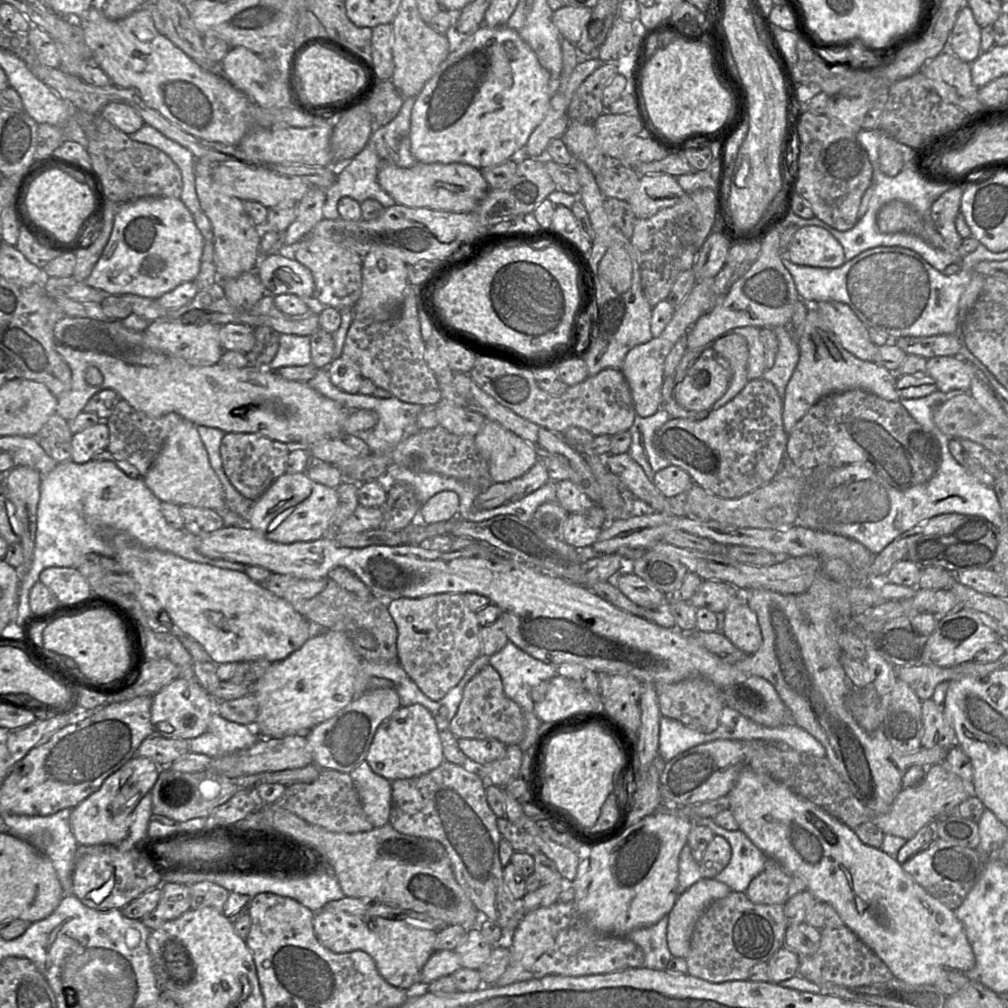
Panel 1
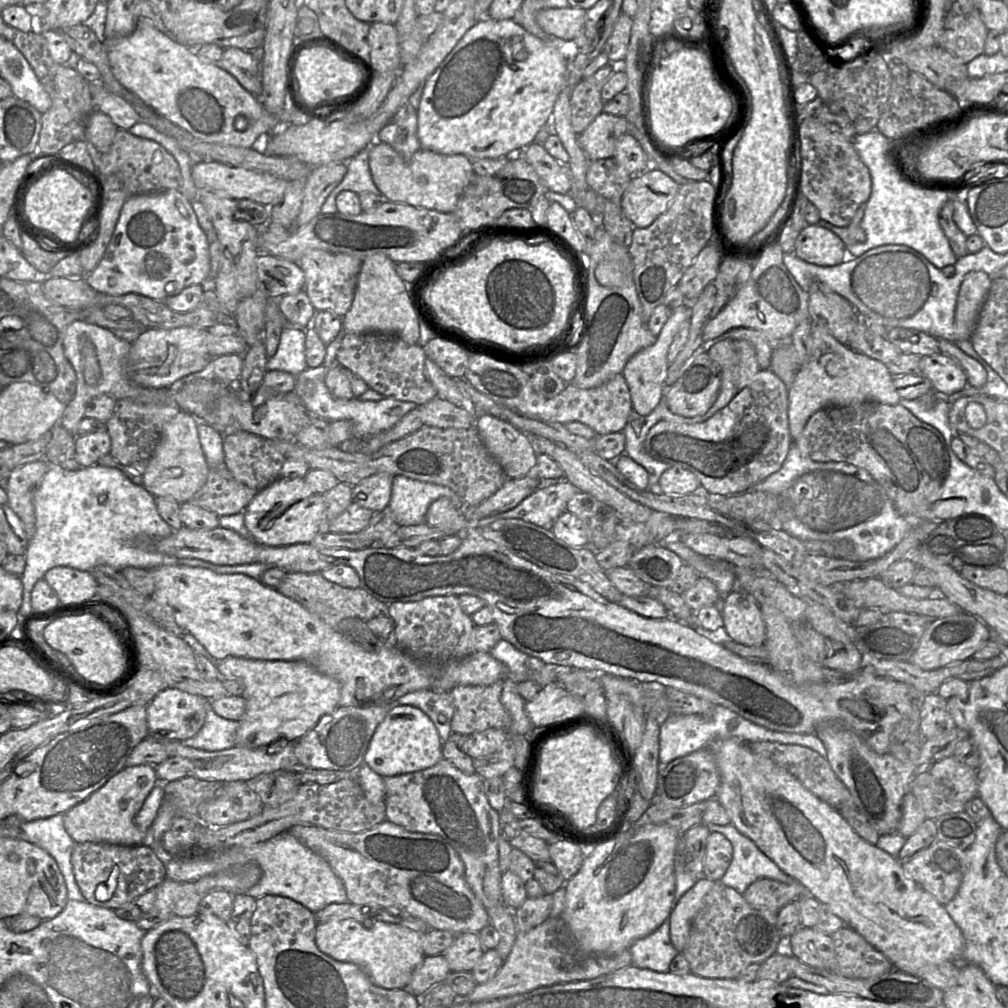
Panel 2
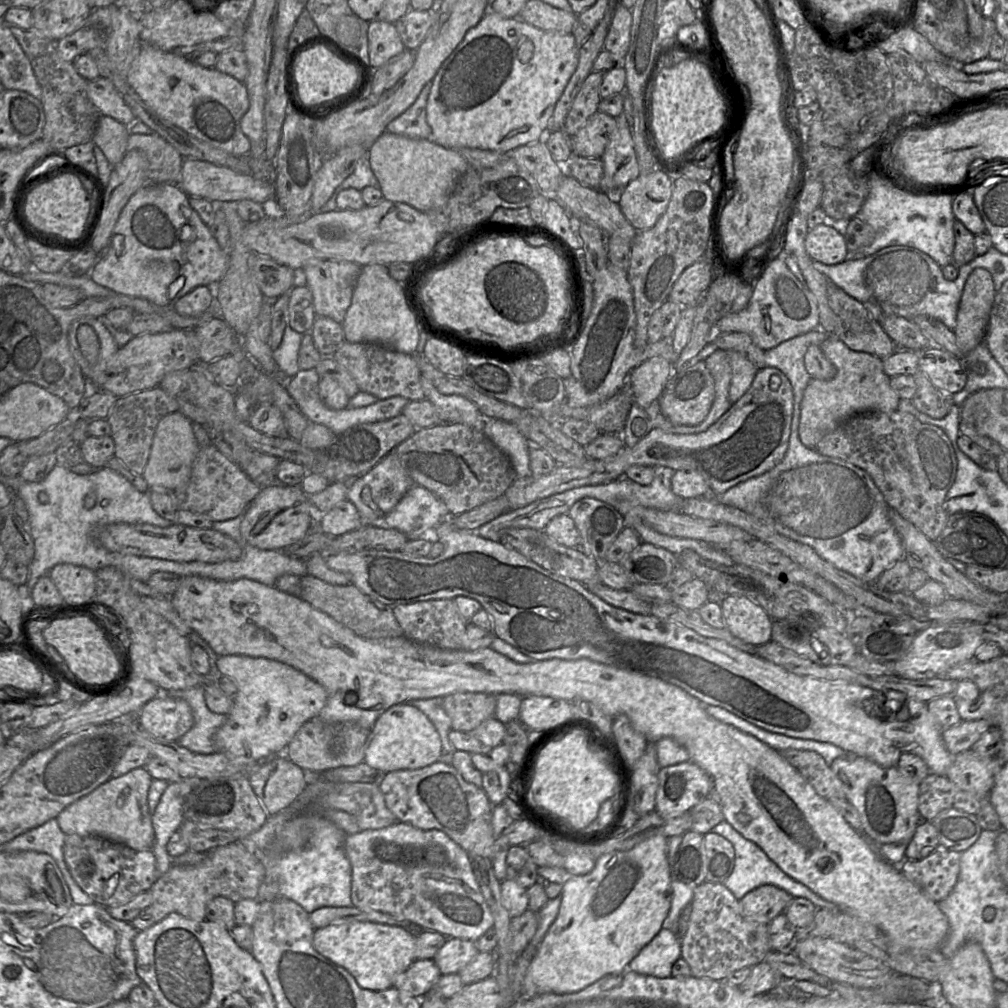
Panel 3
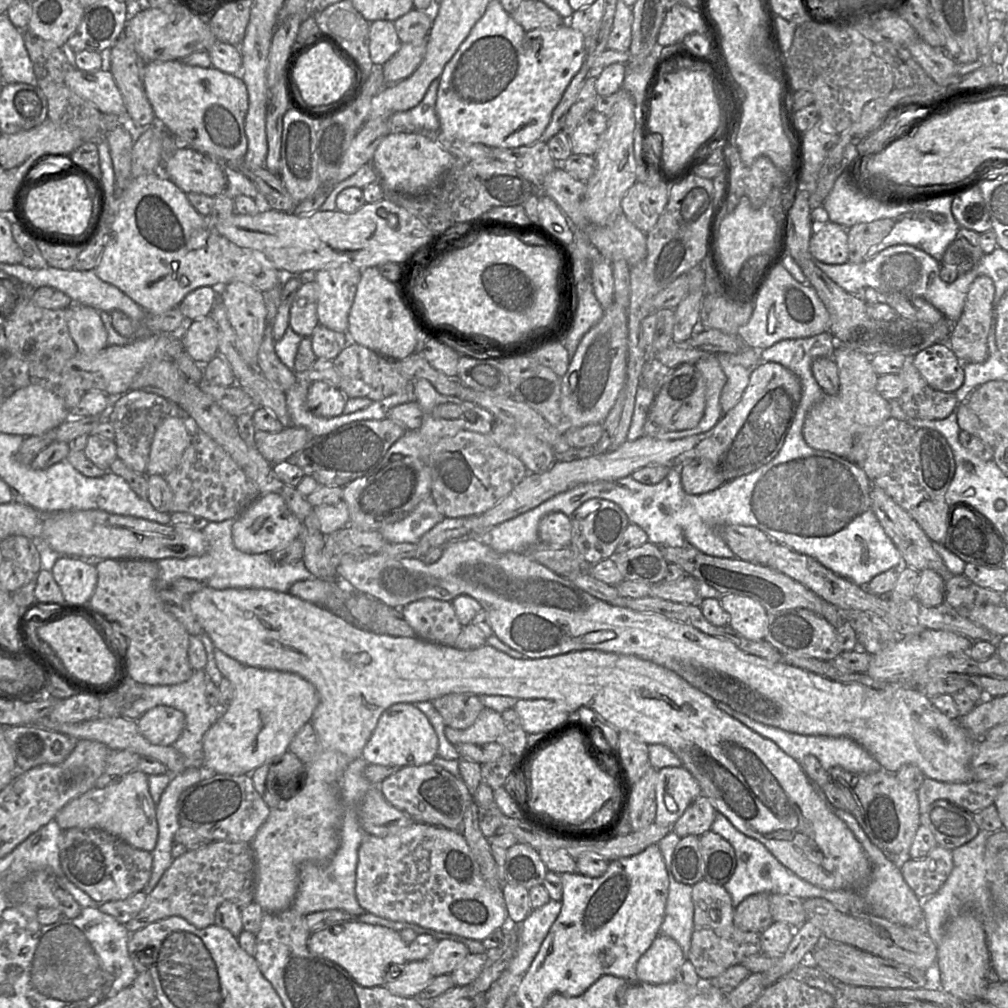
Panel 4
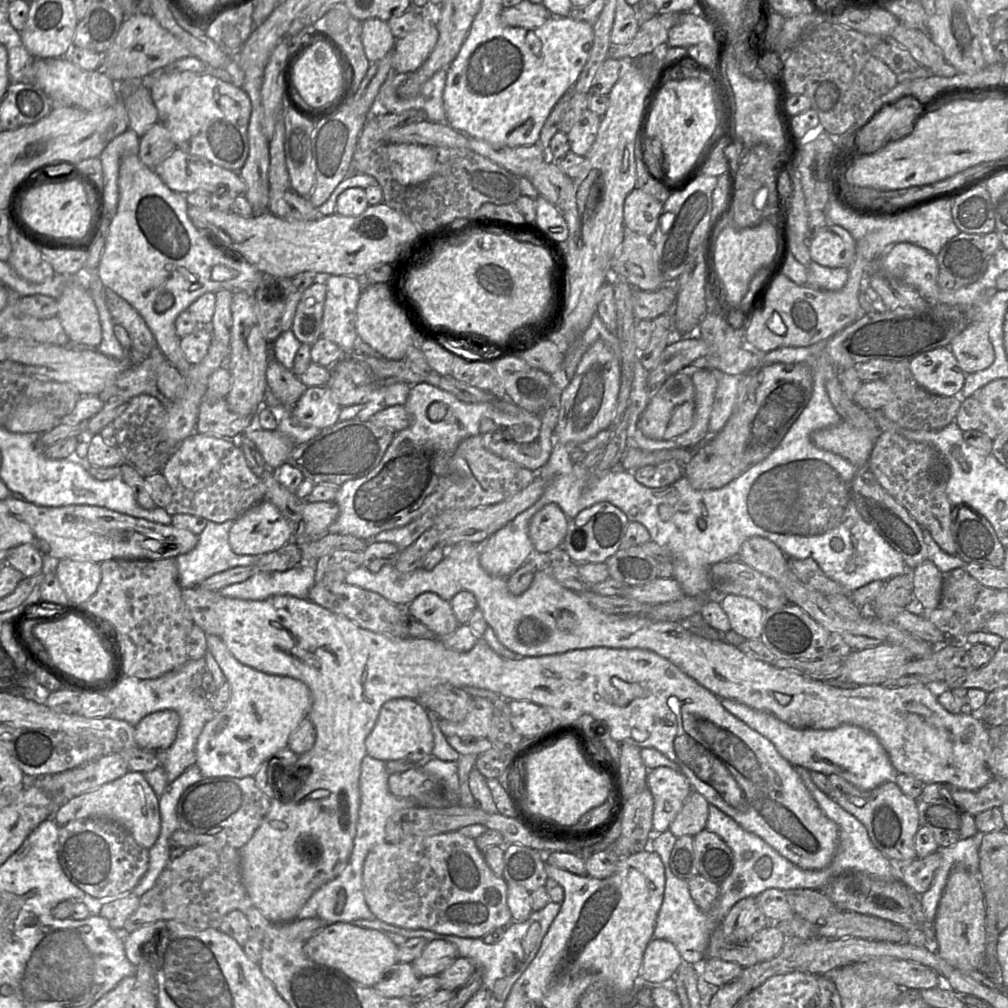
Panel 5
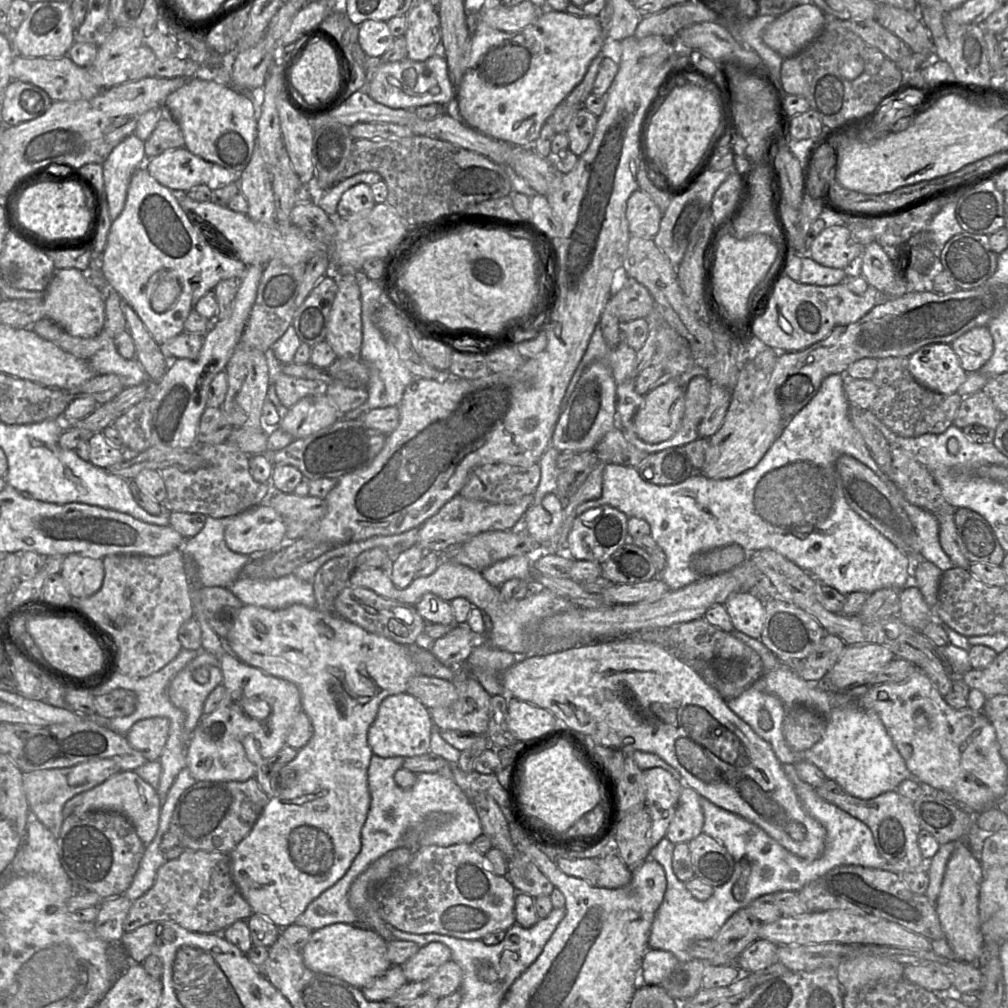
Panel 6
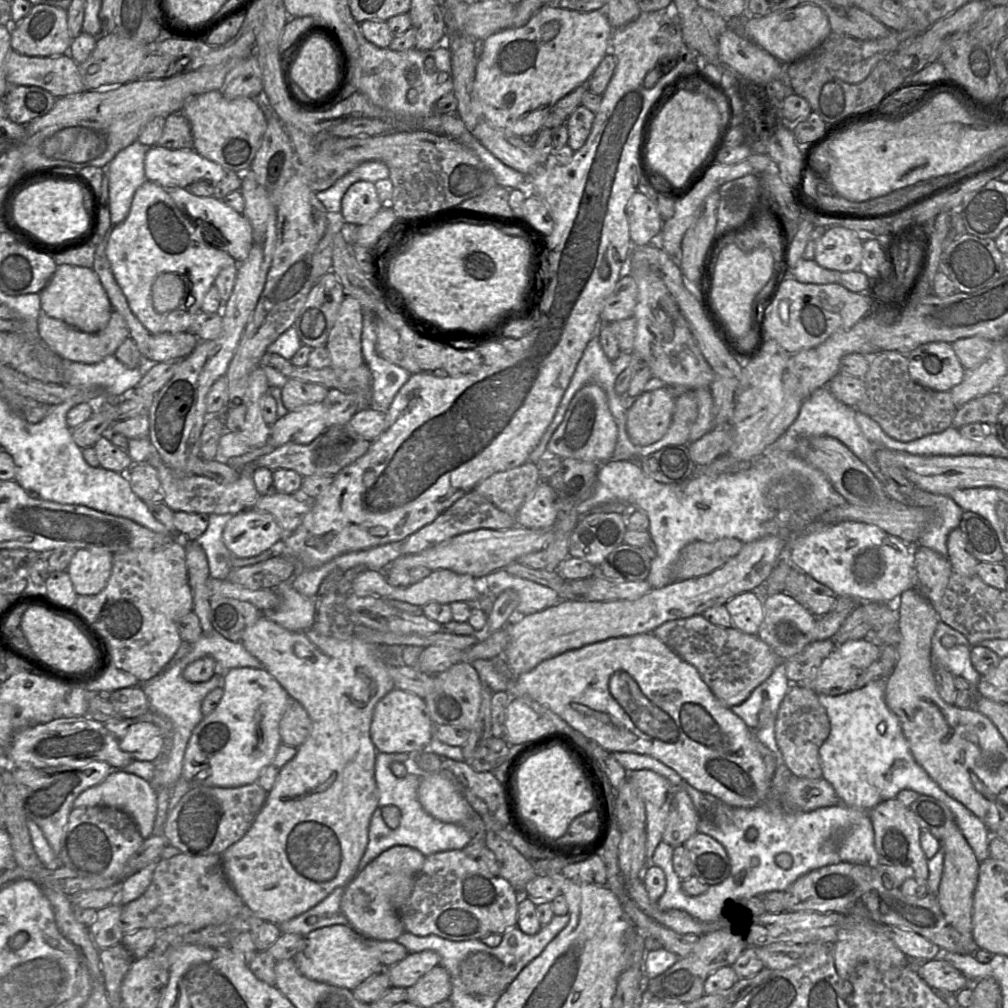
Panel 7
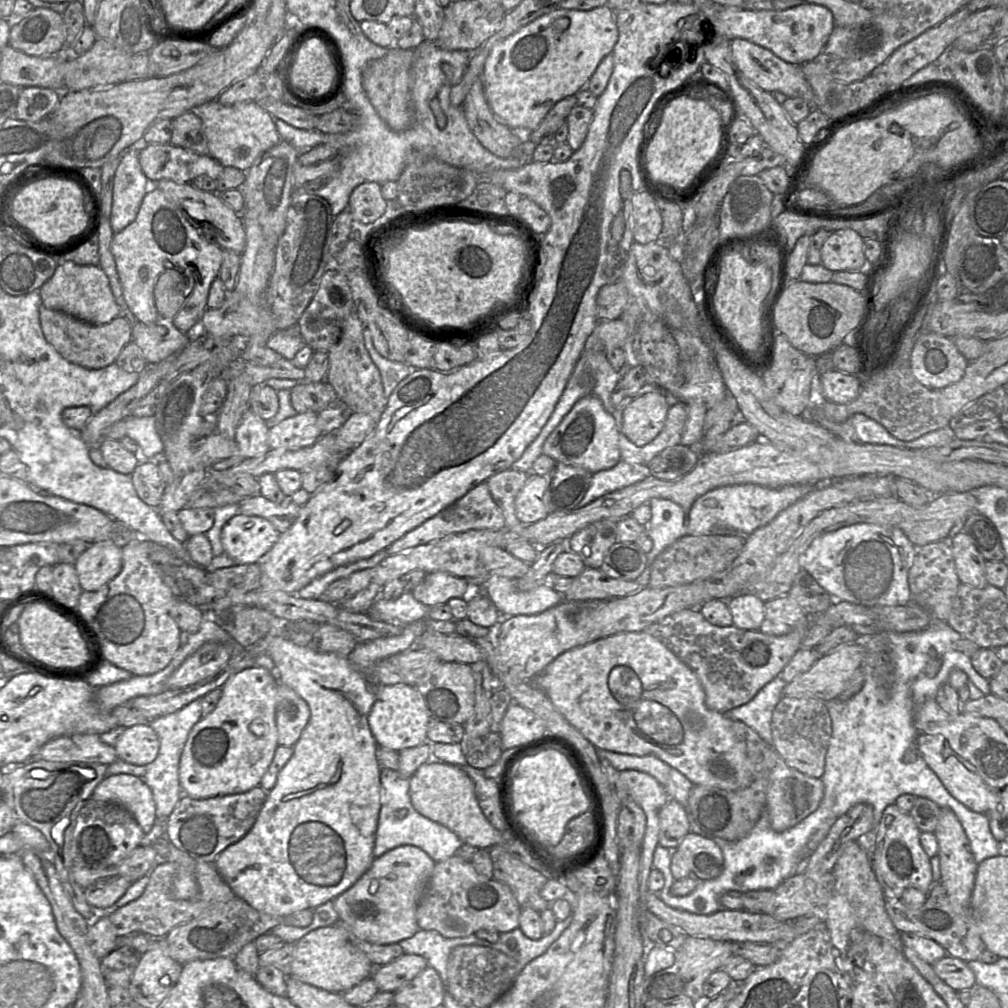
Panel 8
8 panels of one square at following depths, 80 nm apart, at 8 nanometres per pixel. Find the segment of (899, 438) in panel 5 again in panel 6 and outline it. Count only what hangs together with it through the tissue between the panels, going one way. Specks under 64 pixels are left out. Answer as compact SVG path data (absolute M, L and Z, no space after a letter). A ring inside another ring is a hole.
M891 446L891 453L892 467L890 477L887 476L888 479L898 487L909 503L925 509L935 516L939 523L939 541L943 551L949 556L954 567L968 569L971 563L958 545L957 528L954 522L955 508L944 498L934 476L913 454L905 449Z

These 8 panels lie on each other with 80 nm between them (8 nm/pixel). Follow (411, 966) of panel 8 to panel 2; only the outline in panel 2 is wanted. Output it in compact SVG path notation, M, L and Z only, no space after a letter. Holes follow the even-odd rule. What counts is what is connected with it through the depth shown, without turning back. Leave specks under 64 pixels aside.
M466 932L456 935L453 943L442 954L452 972L470 972L484 951L479 934Z

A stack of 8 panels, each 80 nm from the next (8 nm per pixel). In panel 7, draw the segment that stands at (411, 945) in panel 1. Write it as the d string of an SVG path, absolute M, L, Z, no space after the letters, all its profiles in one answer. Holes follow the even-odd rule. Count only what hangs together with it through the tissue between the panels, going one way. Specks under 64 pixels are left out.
M350 925L325 926L304 937L302 948L293 959L299 972L306 978L352 991L384 969L375 953L365 944L364 938Z

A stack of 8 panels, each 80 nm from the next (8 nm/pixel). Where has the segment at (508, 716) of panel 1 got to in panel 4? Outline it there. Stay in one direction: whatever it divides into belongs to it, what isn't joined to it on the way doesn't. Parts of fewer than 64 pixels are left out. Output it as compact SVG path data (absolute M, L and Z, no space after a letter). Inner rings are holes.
M448 694L432 701L446 726L464 730L474 724L484 709L480 697L475 694Z

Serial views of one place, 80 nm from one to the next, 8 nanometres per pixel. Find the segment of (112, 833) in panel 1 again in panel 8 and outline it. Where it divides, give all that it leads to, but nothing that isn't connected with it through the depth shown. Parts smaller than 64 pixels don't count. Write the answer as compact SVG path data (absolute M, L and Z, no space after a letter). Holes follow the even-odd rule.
M134 775L106 776L94 789L91 799L122 806L131 813L145 834L156 821L152 791L141 778Z

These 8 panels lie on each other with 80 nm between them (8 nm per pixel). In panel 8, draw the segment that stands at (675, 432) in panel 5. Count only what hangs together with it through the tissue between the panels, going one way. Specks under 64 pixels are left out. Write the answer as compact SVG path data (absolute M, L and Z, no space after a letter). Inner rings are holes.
M655 391L636 397L624 410L623 433L636 446L645 446L661 433L669 408L668 398Z

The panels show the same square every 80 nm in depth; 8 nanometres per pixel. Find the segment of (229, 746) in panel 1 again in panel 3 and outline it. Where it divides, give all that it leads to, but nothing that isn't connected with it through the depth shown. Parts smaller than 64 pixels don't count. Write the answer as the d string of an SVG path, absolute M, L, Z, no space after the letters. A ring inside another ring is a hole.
M204 686L162 692L168 696L185 700L194 716L193 726L177 742L194 753L212 754L216 752L213 737L216 731L226 722L227 715L209 710L204 697Z

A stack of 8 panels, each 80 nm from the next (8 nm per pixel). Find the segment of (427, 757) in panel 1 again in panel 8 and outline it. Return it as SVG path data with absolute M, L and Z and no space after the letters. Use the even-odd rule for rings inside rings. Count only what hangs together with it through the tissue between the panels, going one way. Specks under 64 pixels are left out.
M408 683L382 685L368 715L368 723L378 746L400 752L427 741L430 718L417 688Z

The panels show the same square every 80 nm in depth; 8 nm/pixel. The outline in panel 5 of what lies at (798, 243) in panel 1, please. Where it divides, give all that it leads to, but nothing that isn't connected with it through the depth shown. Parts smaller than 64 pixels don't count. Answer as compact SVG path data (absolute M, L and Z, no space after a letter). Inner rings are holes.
M826 225L809 241L811 260L829 268L848 268L856 252L856 241L839 225Z

